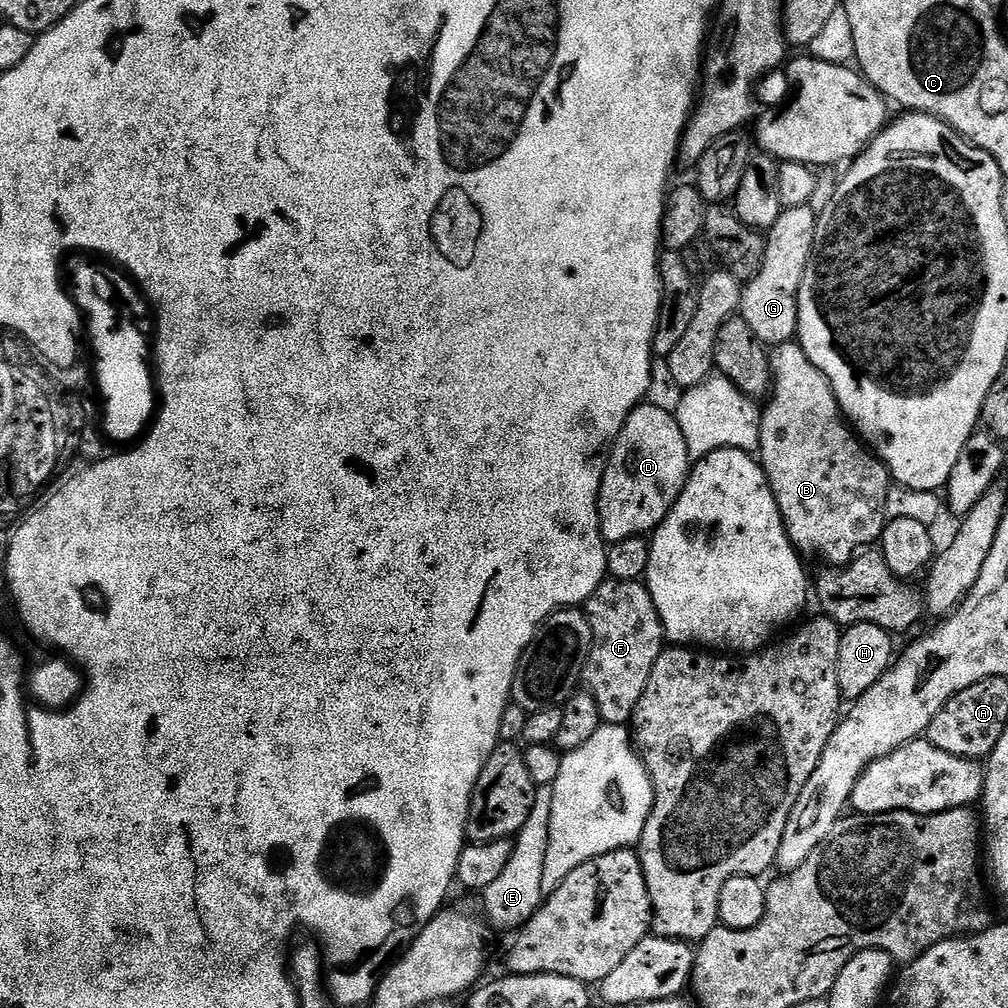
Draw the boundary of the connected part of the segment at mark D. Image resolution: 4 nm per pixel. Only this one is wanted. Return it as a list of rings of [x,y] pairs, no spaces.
[[[647,402],[626,418],[600,487],[600,532],[609,545],[656,531],[688,481],[690,457],[675,415]]]

